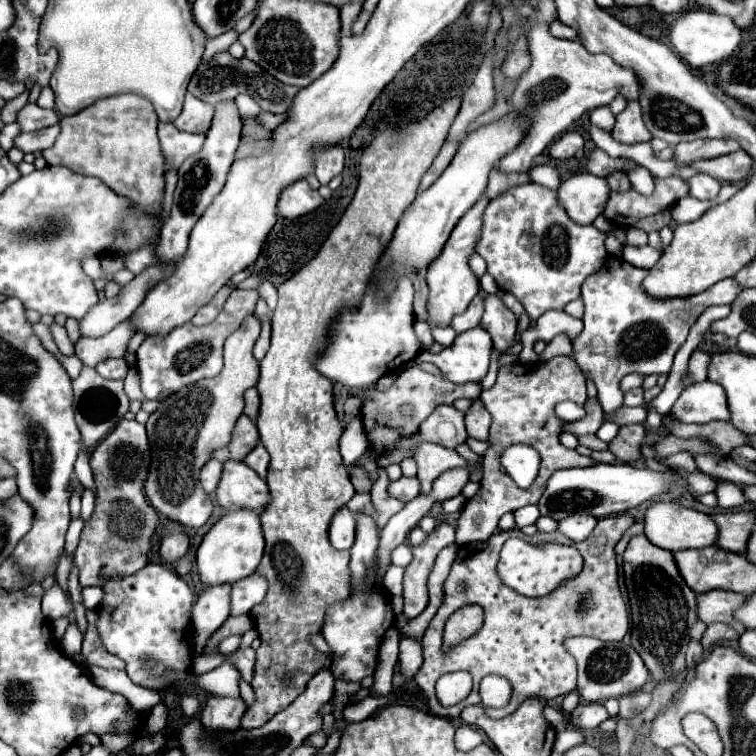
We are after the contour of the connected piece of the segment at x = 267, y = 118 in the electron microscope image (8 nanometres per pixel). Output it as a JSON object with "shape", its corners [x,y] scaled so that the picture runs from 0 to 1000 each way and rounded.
{"shape":[[[381,148],[374,151],[351,149],[341,155],[344,163],[353,171],[362,172],[369,167],[381,153]]]}

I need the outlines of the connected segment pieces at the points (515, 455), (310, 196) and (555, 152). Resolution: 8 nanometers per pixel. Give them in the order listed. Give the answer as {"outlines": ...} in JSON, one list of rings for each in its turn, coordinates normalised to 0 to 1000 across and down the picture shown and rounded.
{"outlines":[[[[677,589],[664,602],[664,615],[688,647],[698,647],[709,631],[712,599],[698,589]]],[[[394,237],[370,255],[368,282],[378,290],[394,290],[405,282],[413,282],[426,269],[429,269],[426,258],[415,253],[405,237]]],[[[749,173],[728,192],[730,210],[757,210],[765,197],[772,197],[772,181],[765,173]]]]}

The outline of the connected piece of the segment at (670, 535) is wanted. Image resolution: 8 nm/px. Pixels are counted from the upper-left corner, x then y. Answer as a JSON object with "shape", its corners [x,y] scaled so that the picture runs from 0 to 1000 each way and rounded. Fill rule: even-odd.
{"shape":[[[862,665],[862,671],[854,676],[852,687],[852,705],[854,710],[881,729],[905,729],[905,726],[931,726],[950,716],[950,694],[942,689],[939,681],[902,671],[899,665]]]}

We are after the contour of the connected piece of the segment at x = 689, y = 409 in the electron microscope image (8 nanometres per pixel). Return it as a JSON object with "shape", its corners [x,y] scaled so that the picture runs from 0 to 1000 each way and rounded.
{"shape":[[[926,504],[910,509],[897,530],[892,533],[886,549],[899,560],[937,560],[937,557],[963,557],[958,515],[944,504]]]}

